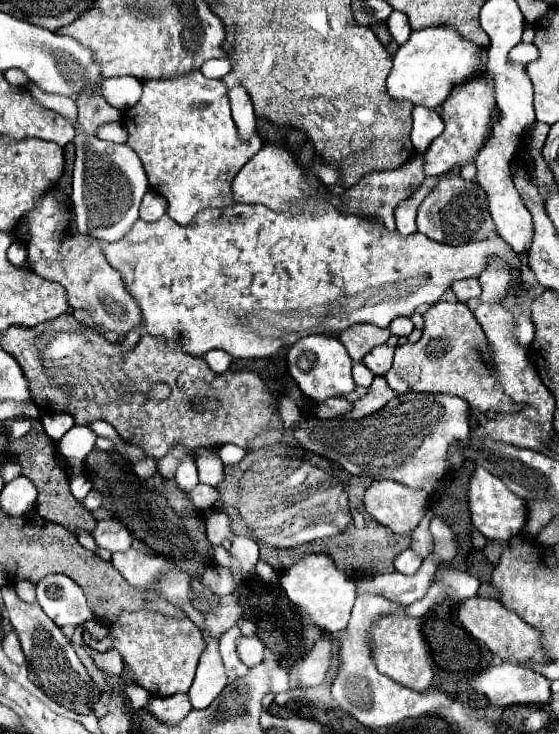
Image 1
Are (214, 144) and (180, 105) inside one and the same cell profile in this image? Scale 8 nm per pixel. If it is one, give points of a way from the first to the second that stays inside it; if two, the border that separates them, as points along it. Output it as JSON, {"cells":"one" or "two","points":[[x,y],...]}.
{"cells":"one","points":[[203,139]]}

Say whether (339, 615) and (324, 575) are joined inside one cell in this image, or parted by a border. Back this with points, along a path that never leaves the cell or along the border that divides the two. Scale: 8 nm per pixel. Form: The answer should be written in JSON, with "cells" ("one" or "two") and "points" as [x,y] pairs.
{"cells":"one","points":[[320,584]]}

